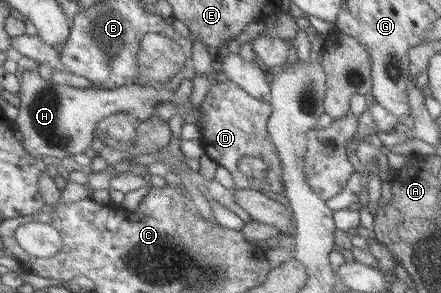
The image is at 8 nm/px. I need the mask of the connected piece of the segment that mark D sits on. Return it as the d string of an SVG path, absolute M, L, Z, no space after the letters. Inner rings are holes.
M224 79L210 85L203 100L200 111L204 113L200 127L200 143L204 154L229 171L237 190L251 189L257 192L283 192L281 183L281 166L275 146L268 138L266 123L271 113L270 105L247 95L235 82ZM242 156L256 157L266 163L266 171L262 179L245 178L239 170L238 160Z

